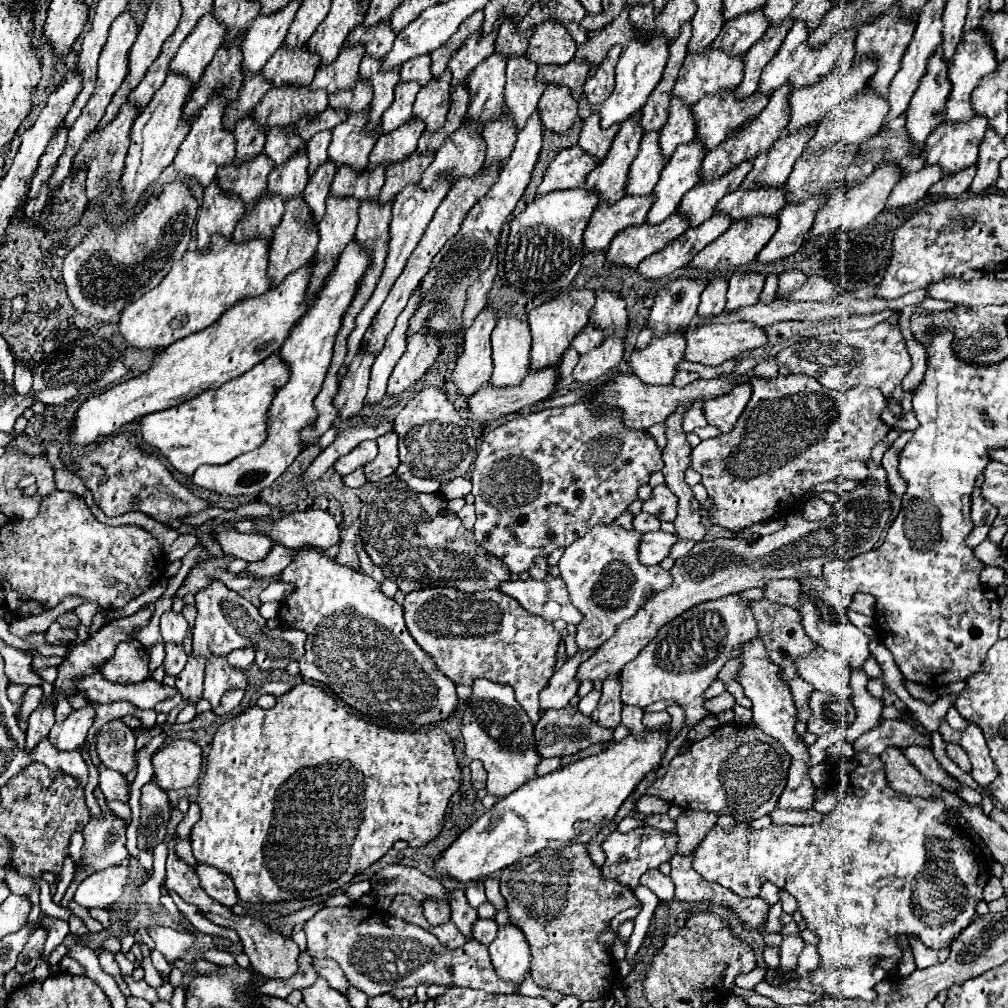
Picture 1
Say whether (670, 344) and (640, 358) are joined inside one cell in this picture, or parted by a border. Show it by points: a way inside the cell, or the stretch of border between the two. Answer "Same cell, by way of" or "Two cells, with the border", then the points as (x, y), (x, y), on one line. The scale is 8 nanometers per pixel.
Same cell, by way of (654, 351)

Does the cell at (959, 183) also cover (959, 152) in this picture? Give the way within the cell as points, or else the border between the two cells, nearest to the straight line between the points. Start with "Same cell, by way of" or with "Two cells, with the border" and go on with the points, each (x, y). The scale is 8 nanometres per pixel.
Two cells, with the border (944, 174), (952, 175), (953, 173), (962, 172), (963, 169), (969, 168), (971, 165), (976, 164)

